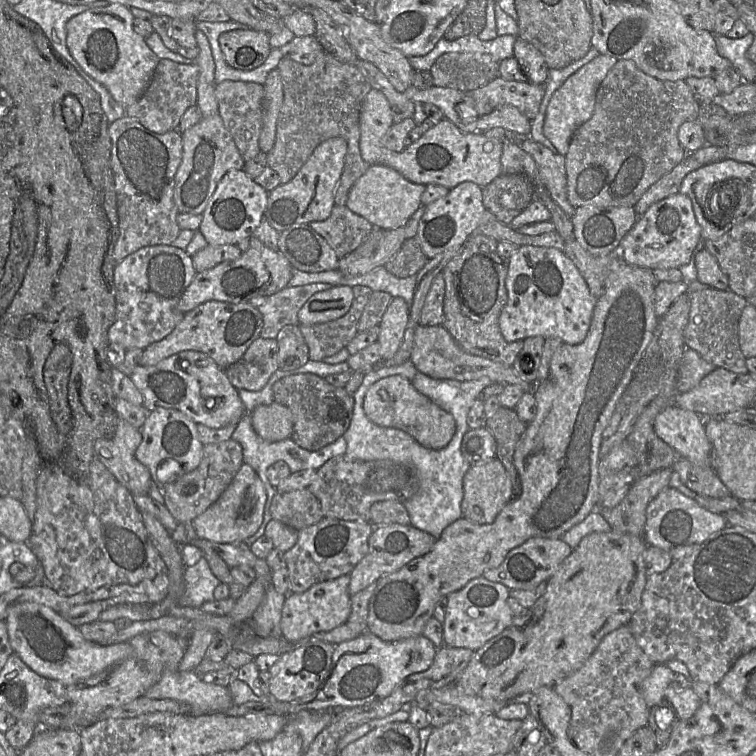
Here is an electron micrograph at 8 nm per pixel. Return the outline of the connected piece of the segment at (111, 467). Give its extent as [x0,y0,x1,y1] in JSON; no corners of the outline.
[94,419,152,495]

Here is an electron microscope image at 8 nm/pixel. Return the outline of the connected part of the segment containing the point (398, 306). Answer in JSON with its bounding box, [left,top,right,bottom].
[377,297,410,361]

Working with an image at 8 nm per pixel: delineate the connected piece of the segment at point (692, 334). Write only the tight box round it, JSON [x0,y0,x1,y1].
[683,287,747,374]

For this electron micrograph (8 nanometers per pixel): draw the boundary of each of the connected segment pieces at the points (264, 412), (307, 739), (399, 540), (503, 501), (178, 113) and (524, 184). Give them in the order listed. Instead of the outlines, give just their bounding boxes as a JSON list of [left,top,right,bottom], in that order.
[[250,401,293,442],[282,711,335,753],[349,524,437,596],[462,458,513,524],[125,59,200,134],[482,173,535,225]]

